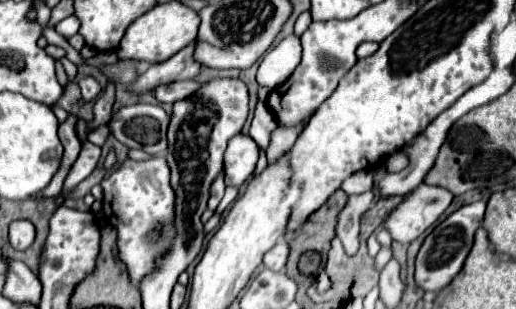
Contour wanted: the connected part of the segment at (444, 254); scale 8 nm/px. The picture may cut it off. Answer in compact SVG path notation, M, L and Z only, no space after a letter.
M475 201L475 203L463 205L425 237L425 241L417 253L417 259L415 259L415 283L423 291L435 291L435 293L441 291L461 271L463 261L473 245L473 233L481 227L483 215L485 215L485 201Z

